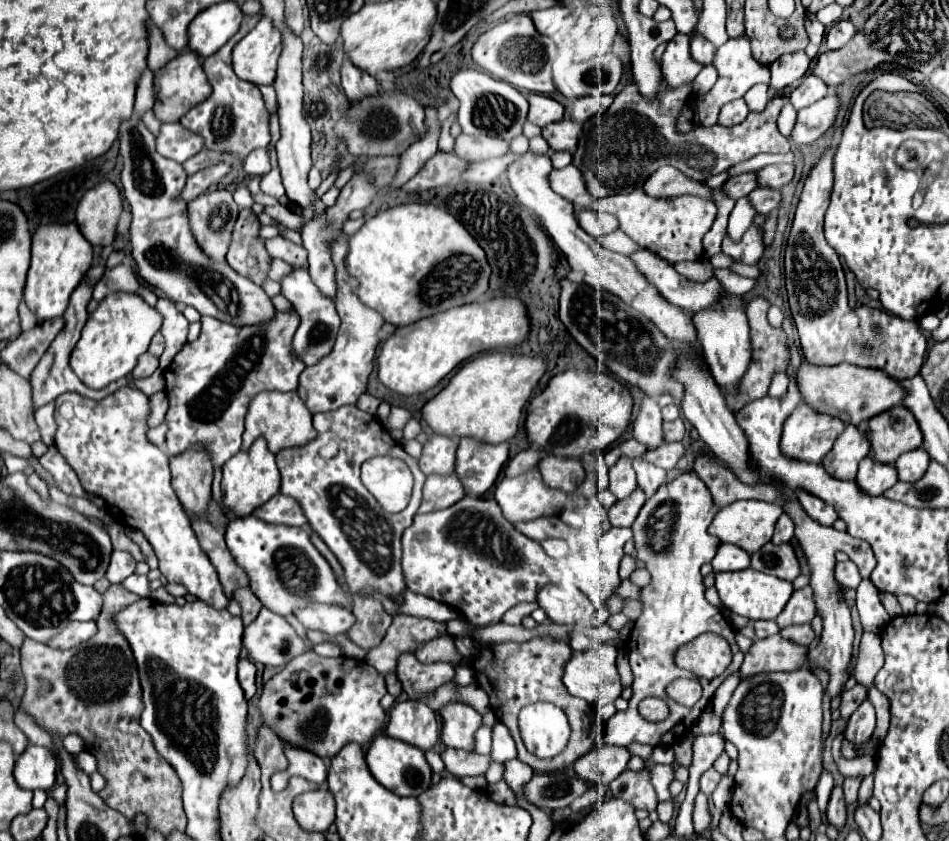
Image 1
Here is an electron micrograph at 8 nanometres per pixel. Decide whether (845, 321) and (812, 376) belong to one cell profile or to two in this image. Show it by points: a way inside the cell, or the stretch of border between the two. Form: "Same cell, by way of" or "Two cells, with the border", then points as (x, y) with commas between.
Two cells, with the border (804, 362), (811, 363), (814, 366), (833, 366), (847, 362), (853, 365), (881, 369), (881, 371), (885, 371), (885, 373), (898, 380)

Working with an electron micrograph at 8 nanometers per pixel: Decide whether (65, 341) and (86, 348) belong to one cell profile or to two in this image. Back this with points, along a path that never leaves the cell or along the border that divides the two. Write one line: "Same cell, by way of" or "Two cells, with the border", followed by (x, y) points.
Two cells, with the border (88, 316), (87, 322), (81, 331), (80, 339), (77, 341), (69, 361), (73, 373), (88, 388)

